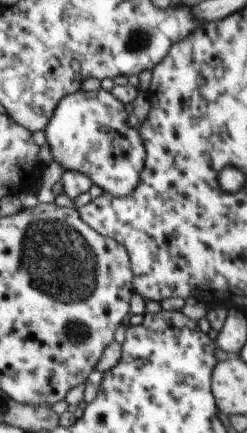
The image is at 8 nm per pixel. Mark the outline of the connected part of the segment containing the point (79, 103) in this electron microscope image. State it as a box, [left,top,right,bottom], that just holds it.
[44,91,146,196]

